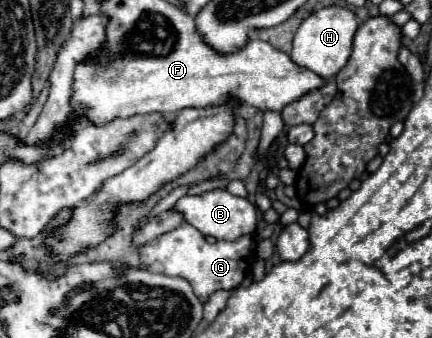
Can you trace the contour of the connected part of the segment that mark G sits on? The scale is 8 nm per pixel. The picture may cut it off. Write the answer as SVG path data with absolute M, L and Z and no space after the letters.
M182 224L182 226L174 228L172 232L162 234L158 238L158 242L142 246L140 262L146 266L160 262L164 266L164 274L186 278L192 284L196 296L204 302L216 290L236 288L242 282L242 278L250 272L250 266L254 262L254 238L244 236L234 242L208 244L206 238L194 226Z

